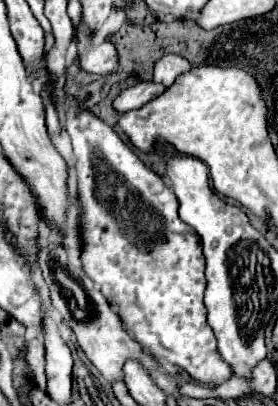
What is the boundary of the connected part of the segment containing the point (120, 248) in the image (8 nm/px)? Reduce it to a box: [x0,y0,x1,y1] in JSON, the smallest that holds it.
[64,96,232,386]

